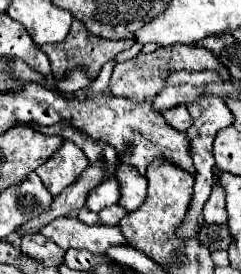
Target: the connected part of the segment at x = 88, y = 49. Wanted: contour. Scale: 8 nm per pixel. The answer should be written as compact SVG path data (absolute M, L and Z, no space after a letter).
M73 20L69 36L63 42L47 44L41 50L51 62L53 76L63 76L65 70L75 64L85 64L89 76L95 78L107 60L115 58L123 50L129 50L129 40L105 40L93 36L79 20Z

